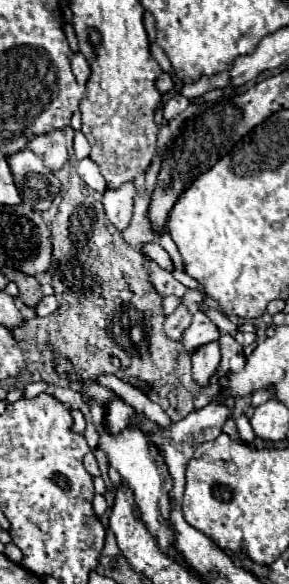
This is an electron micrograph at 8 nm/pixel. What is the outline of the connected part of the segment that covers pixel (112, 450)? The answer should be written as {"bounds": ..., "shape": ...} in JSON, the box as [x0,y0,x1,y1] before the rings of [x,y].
{"bounds":[91,403,183,563],"shape":[[[91,403],[91,417],[93,417],[93,423],[101,435],[101,447],[105,449],[107,453],[107,459],[109,463],[119,471],[121,479],[125,483],[129,483],[129,487],[133,489],[135,493],[135,501],[141,509],[141,517],[147,525],[147,529],[151,531],[151,535],[157,539],[157,545],[161,547],[163,553],[175,557],[177,561],[183,563],[181,555],[173,549],[173,531],[169,527],[169,489],[171,489],[171,477],[169,477],[169,471],[165,467],[165,463],[161,461],[159,457],[159,451],[155,445],[149,443],[149,439],[143,435],[143,431],[139,429],[125,429],[121,435],[109,435],[105,431],[105,425],[103,425],[103,407],[97,405],[97,403]]]}

